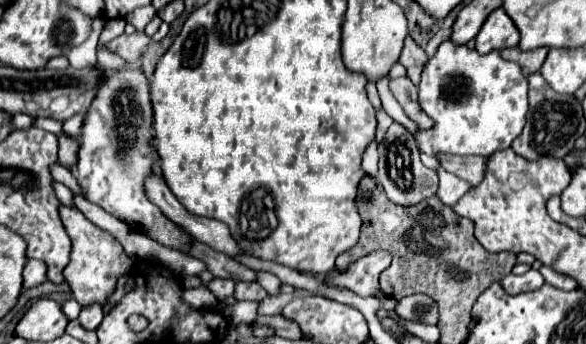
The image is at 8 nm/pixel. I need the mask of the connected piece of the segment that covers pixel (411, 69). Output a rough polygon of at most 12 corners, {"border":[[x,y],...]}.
{"border":[[405,37],[399,61],[407,69],[407,77],[417,85],[425,51]]}

